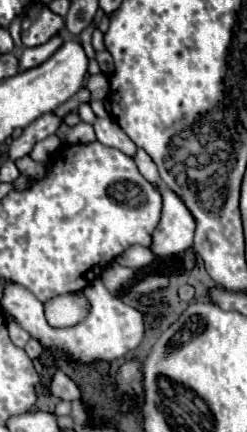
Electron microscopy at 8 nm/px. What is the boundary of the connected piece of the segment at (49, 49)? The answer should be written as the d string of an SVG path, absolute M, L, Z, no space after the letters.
M57 33L47 43L39 45L39 47L25 47L23 53L19 55L21 69L31 69L31 67L37 67L43 61L47 61L63 45L63 41L65 41L65 37L61 33Z

